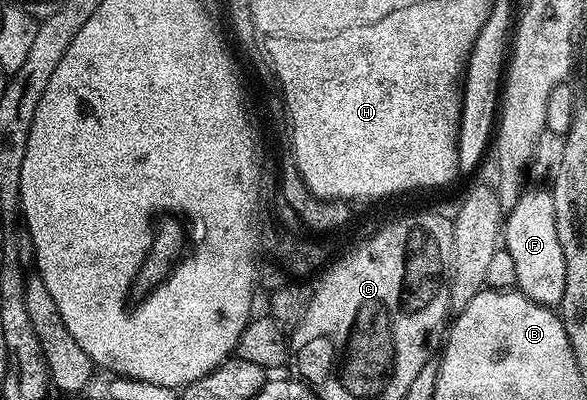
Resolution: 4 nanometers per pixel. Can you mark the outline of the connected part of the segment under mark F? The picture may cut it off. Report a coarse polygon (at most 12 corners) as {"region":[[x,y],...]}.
{"region":[[522,190],[503,219],[516,290],[556,308],[564,259],[552,193]]}

